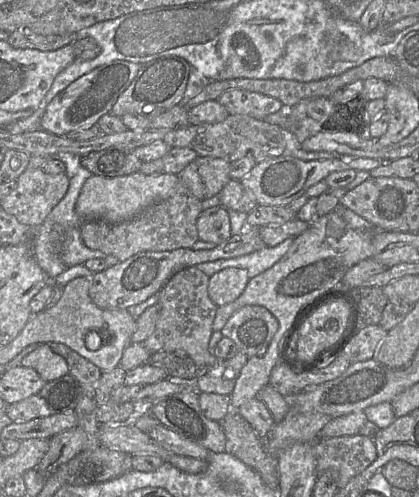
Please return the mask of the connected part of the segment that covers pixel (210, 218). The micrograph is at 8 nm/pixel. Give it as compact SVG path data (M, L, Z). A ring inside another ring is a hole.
M221 204L202 210L196 221L198 239L221 244L231 237L228 211Z

